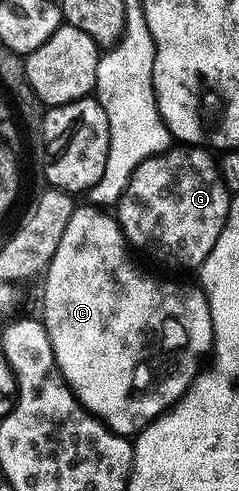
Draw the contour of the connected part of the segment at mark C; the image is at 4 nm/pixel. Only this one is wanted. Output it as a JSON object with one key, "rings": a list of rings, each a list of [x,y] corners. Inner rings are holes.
{"rings":[[[93,205],[75,206],[71,219],[64,228],[64,235],[60,238],[60,245],[56,248],[55,256],[47,265],[42,283],[42,315],[40,321],[46,327],[48,341],[52,341],[52,353],[56,357],[56,365],[64,377],[64,381],[72,389],[72,393],[80,400],[82,406],[90,411],[106,426],[111,427],[117,435],[127,437],[137,436],[138,432],[144,430],[158,415],[169,411],[175,403],[181,399],[184,392],[192,385],[198,372],[203,370],[204,360],[211,354],[214,345],[214,334],[212,333],[212,313],[202,292],[201,286],[190,283],[173,283],[170,279],[157,279],[146,271],[138,268],[138,263],[133,259],[132,248],[126,241],[126,234],[113,214],[105,215],[105,210]]]}

